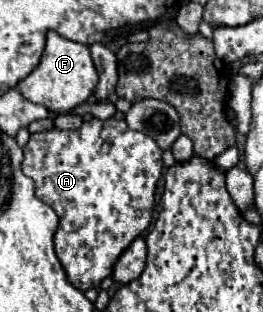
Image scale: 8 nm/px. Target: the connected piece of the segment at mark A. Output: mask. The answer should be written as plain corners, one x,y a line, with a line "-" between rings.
91,118
91,120
83,122
81,128
77,128
77,130
63,132
63,130
53,128
53,130
45,130
45,132
31,134
31,138
29,138
27,146
23,148
23,152
25,152
23,172
25,172
25,176
29,176
29,178
35,182
35,196
37,196
41,202
49,204
49,206
57,212
57,216
59,216
59,228
57,228
57,232
55,232
55,254
57,254
57,258
59,258
59,262
61,262
61,266
63,266
63,270
65,270
69,282
71,282
75,288
79,288
81,292
99,286
99,282
101,282
103,278
111,276
113,264
115,264
115,260
119,258
119,254
121,254
139,234
143,234
143,230
149,226
149,222
151,222
151,218
153,218
155,186
157,186
157,180
161,178
161,172
163,172
163,160
161,160
163,150
155,144
155,140
153,140
151,136
147,136
147,134
143,134
143,132
137,132
137,130
131,130
125,120
115,120
115,118
99,120
99,118

